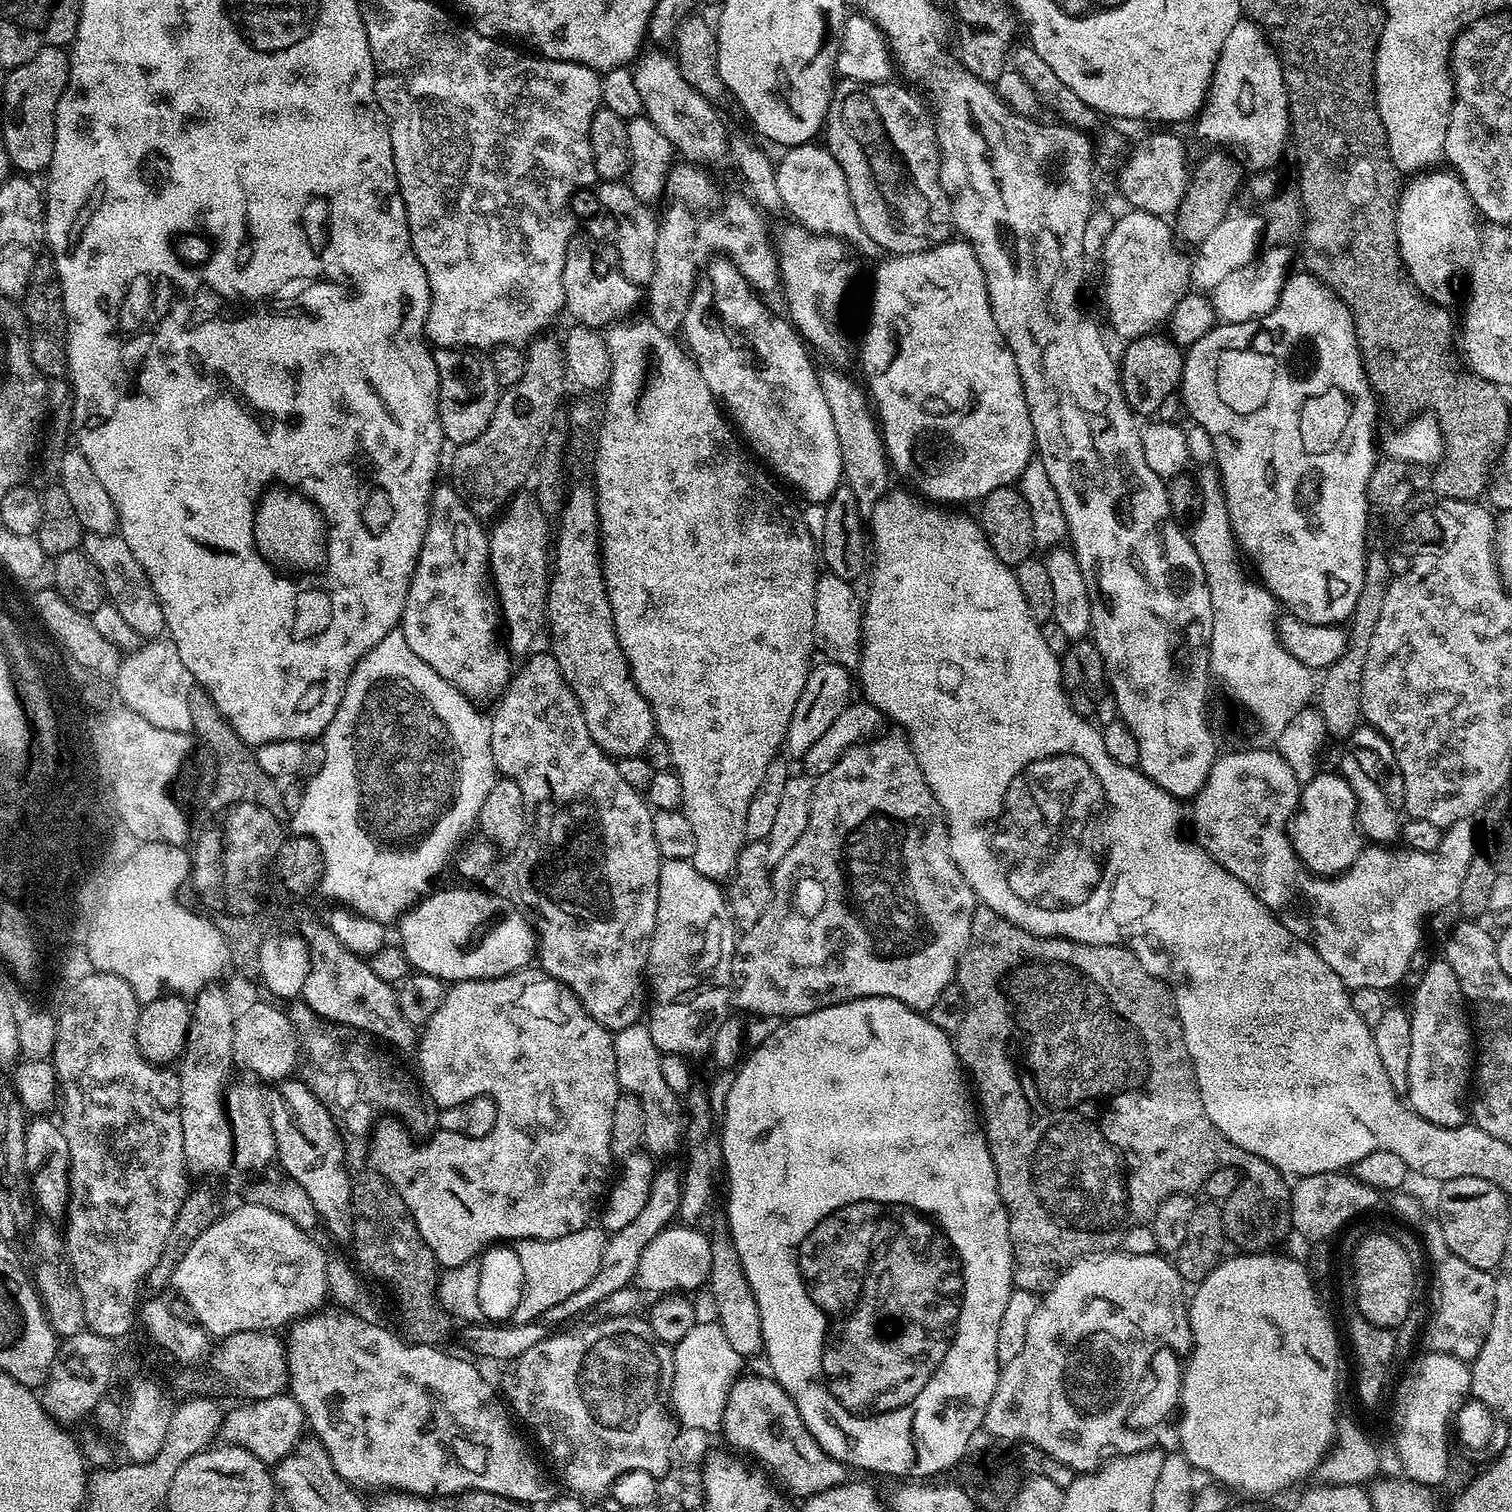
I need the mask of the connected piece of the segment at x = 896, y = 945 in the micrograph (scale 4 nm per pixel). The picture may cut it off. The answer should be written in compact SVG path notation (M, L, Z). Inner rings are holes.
M881 734L855 744L854 747L846 749L842 758L838 758L838 762L834 762L834 766L830 766L826 774L815 777L806 830L802 830L802 838L798 838L798 842L794 842L794 846L790 846L790 850L786 850L786 854L775 861L770 906L766 906L766 911L762 913L762 918L758 918L758 923L752 928L743 929L742 935L737 939L736 953L732 959L732 999L735 1007L749 1008L760 1016L791 1018L847 1000L885 996L910 1006L916 1012L928 1014L931 1013L934 1002L938 1002L938 994L953 987L956 963L960 961L960 955L970 942L970 922L974 918L978 901L974 890L968 885L962 870L958 870L954 860L948 823L944 812L938 806L938 798L934 798L930 790L918 766L918 758L912 753L911 744L903 735L895 735Z

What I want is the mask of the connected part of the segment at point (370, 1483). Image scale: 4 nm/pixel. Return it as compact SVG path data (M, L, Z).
M328 1306L319 1312L312 1313L311 1316L305 1316L303 1320L295 1321L287 1329L289 1332L288 1336L286 1335L290 1395L296 1399L298 1406L302 1406L311 1435L320 1440L322 1446L326 1446L334 1470L347 1484L351 1484L357 1490L380 1488L376 1490L410 1492L414 1496L425 1498L436 1498L436 1495L456 1498L466 1491L488 1491L490 1494L504 1495L508 1499L518 1500L527 1506L534 1506L534 1504L543 1506L553 1499L554 1491L552 1492L551 1486L544 1481L544 1476L540 1473L539 1462L528 1453L523 1438L516 1433L517 1425L508 1424L510 1412L505 1401L503 1404L496 1397L496 1392L488 1385L487 1378L470 1361L463 1360L460 1356L451 1356L450 1353L443 1352L445 1349L440 1346L409 1343L407 1339L399 1335L396 1337L390 1329L383 1328L382 1325L375 1324L372 1320L364 1319L366 1318L363 1315L356 1315L336 1306Z

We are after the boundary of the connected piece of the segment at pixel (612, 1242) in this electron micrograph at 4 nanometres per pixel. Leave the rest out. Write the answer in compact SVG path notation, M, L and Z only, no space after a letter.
M664 1168L661 1170L661 1172L659 1169L659 1171L657 1171L655 1175L653 1175L648 1185L648 1197L646 1198L646 1202L644 1203L644 1212L642 1214L638 1214L638 1218L634 1218L634 1222L630 1222L630 1226L622 1226L622 1230L618 1230L617 1232L611 1233L611 1235L607 1237L608 1245L606 1243L603 1245L602 1251L599 1255L600 1269L598 1270L598 1274L594 1274L590 1278L590 1282L586 1282L586 1286L582 1286L581 1288L571 1289L571 1291L569 1291L568 1293L567 1298L564 1300L560 1300L558 1302L558 1306L554 1309L554 1316L557 1316L557 1318L560 1320L569 1319L568 1321L571 1321L573 1318L576 1318L576 1317L571 1318L571 1316L576 1316L579 1314L579 1312L588 1312L591 1310L591 1308L595 1309L601 1302L603 1302L603 1300L606 1299L606 1297L608 1297L610 1294L614 1294L614 1290L622 1290L623 1288L627 1288L629 1287L629 1285L633 1283L633 1281L635 1281L636 1271L638 1270L638 1258L642 1258L642 1250L646 1250L646 1246L650 1246L650 1242L654 1242L654 1238L659 1234L659 1232L663 1230L663 1228L669 1227L669 1225L671 1225L673 1221L677 1219L678 1213L680 1211L680 1185L681 1183L682 1183L682 1176L681 1176L681 1173L677 1171L677 1169L676 1169L676 1172L672 1168Z

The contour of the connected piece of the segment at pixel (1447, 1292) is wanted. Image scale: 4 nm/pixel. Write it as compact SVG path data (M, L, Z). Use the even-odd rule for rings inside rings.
M1451 1254L1436 1268L1436 1277L1432 1280L1432 1313L1428 1316L1428 1325L1424 1328L1424 1340L1427 1351L1441 1352L1457 1356L1458 1359L1470 1362L1482 1350L1482 1342L1486 1342L1486 1330L1490 1330L1490 1318L1494 1318L1494 1290L1496 1278L1492 1272L1482 1270L1478 1266L1470 1266L1470 1262L1462 1262L1462 1258Z

